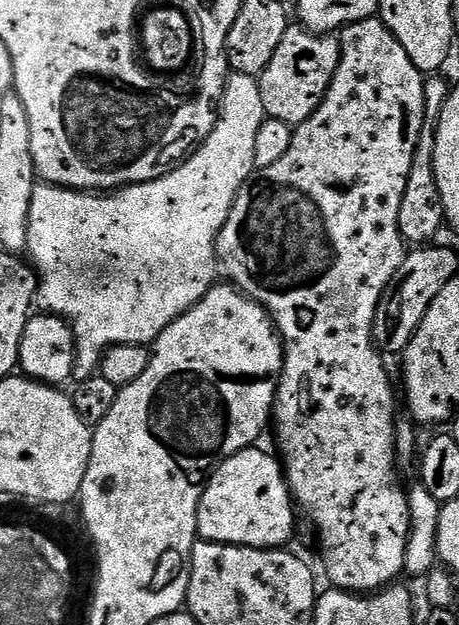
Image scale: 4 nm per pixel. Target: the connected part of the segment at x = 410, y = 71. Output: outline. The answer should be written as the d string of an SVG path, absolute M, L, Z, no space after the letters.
M378 18L369 20L362 20L361 22L353 22L348 24L346 28L342 29L341 39L339 42L339 65L333 74L333 82L329 82L327 87L327 94L323 101L317 106L317 110L313 110L313 114L309 114L309 118L305 118L305 122L294 125L291 133L291 145L289 150L285 150L285 155L279 159L278 162L273 162L273 166L268 168L260 168L252 175L251 179L243 185L243 188L237 194L237 198L233 202L233 206L229 210L229 218L225 222L225 226L220 230L219 237L215 243L215 259L218 267L228 276L230 283L238 288L244 296L251 297L262 306L271 319L275 322L275 331L279 333L284 345L285 351L283 353L283 372L279 375L279 385L275 391L275 406L273 409L273 432L275 428L275 440L279 443L279 448L283 451L281 455L281 467L287 478L287 486L291 490L294 503L297 505L298 511L303 512L311 519L313 527L319 531L319 548L323 551L323 568L327 571L327 576L331 579L330 587L341 592L353 592L356 594L374 594L388 586L394 585L398 576L404 575L403 567L405 566L405 546L409 538L409 530L411 529L411 515L409 514L409 502L407 501L407 492L405 488L395 481L395 460L397 461L397 419L395 420L395 388L391 385L391 376L387 373L387 364L384 353L380 352L375 347L375 340L371 336L373 330L373 322L377 314L377 306L381 302L381 294L385 290L385 286L389 286L389 282L393 278L393 274L397 274L397 270L401 266L405 255L405 241L401 230L399 229L399 215L401 214L401 198L405 198L405 182L409 174L409 166L413 166L413 150L417 150L417 142L421 134L421 126L423 125L423 115L425 114L425 90L423 89L425 83L424 73L417 70L417 66L413 66L413 58L409 58L409 54L405 54L405 46L401 46L401 42L397 42L397 38L389 30L389 26L385 26L385 22Z

